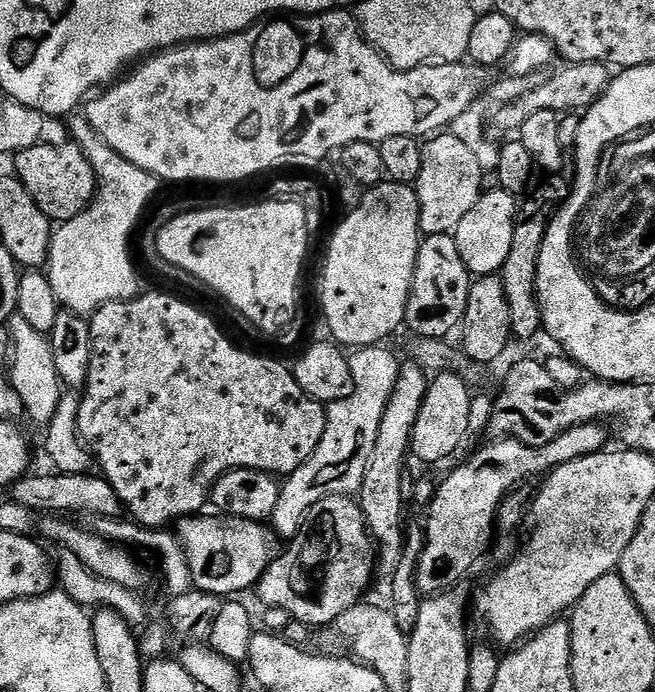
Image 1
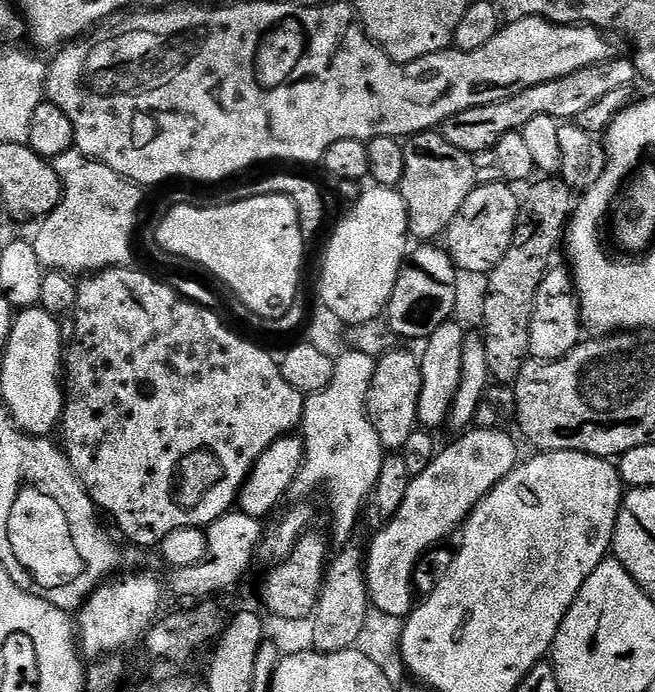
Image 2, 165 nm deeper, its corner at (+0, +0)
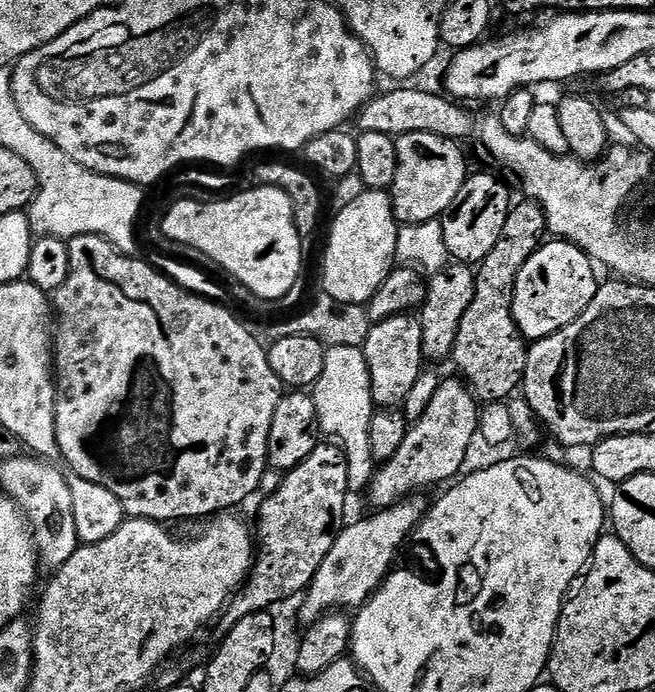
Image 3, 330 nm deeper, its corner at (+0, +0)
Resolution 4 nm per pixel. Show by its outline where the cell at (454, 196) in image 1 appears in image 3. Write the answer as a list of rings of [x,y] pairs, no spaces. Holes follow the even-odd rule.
[[[408,133],[395,141],[398,162],[390,195],[397,221],[406,225],[440,220],[470,175],[461,145],[430,133]]]

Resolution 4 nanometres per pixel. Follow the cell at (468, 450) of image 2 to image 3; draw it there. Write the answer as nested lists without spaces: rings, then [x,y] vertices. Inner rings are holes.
[[[420,494],[410,496],[406,500],[399,500],[390,508],[373,511],[373,516],[368,516],[365,520],[356,520],[353,524],[351,521],[341,528],[334,546],[330,546],[330,554],[322,558],[322,566],[318,566],[318,574],[314,574],[312,585],[302,593],[300,610],[298,609],[301,625],[313,624],[318,618],[337,610],[358,610],[380,589],[380,583],[397,563],[395,560],[400,547],[407,542],[408,536],[410,540],[424,518],[424,498]]]

